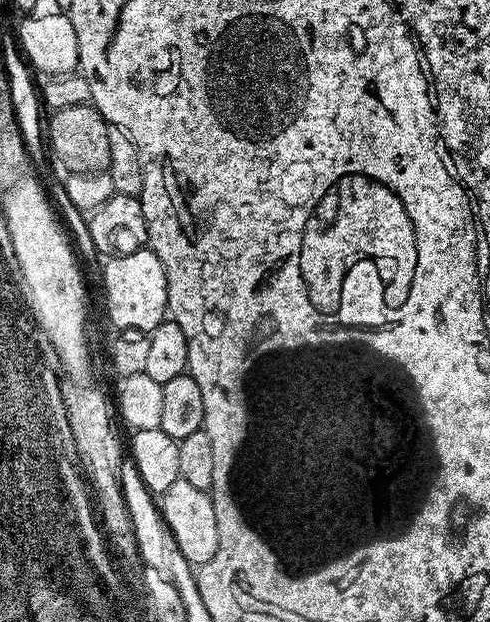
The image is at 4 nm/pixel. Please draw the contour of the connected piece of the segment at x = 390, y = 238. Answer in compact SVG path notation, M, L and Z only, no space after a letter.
M346 176L335 184L335 192L331 196L321 198L319 212L313 213L311 224L307 224L307 240L299 240L303 244L303 272L307 272L307 284L311 284L311 300L319 304L319 308L335 308L335 296L339 296L339 280L343 280L343 268L355 260L355 256L363 256L363 252L371 252L371 256L379 256L383 264L387 264L387 272L391 272L391 288L387 288L387 300L391 304L399 304L407 293L407 284L411 284L411 268L417 268L417 242L413 222L399 200L391 196L391 191L379 188L379 184L368 182L364 176Z

